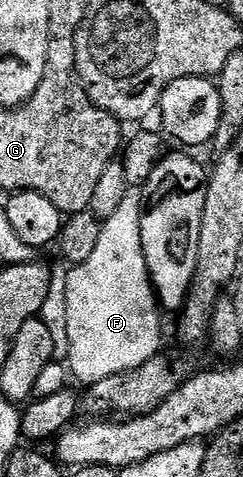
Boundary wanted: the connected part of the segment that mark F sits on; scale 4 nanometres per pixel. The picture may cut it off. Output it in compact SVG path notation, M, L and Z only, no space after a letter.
M127 191L116 214L112 214L112 218L103 223L96 251L85 262L73 265L69 269L70 277L67 276L65 267L55 267L51 271L48 298L45 299L40 318L51 331L54 360L68 360L69 375L73 379L75 376L82 386L101 382L103 378L112 378L112 374L124 374L124 370L132 370L136 366L144 366L144 362L157 356L163 347L163 313L160 311L158 293L148 274L144 246L140 242L143 203L141 191Z

